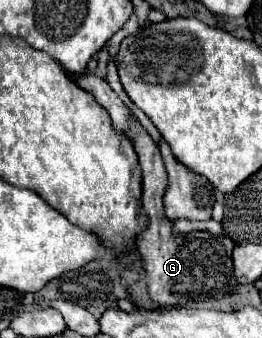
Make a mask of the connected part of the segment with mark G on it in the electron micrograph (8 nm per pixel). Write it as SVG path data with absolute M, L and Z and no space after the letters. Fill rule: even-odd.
M133 119L131 121L131 137L135 145L135 153L143 171L143 195L141 203L147 213L147 225L137 237L137 255L143 261L147 291L153 303L159 309L167 305L179 307L197 307L209 301L219 301L225 295L237 293L237 279L233 275L233 247L235 243L227 237L215 237L207 231L191 231L187 235L173 237L173 225L163 215L163 193L167 185L167 173L161 161L159 147L153 143L149 133Z

